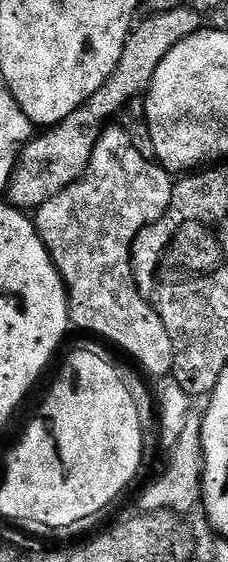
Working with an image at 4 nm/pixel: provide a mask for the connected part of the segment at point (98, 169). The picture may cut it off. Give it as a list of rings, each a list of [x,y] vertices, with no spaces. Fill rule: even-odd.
[[[106,128],[98,139],[89,170],[74,185],[67,187],[62,193],[55,195],[55,199],[43,203],[40,209],[36,210],[37,233],[42,243],[49,249],[65,281],[72,324],[86,329],[89,333],[98,333],[99,336],[114,341],[119,348],[126,349],[150,378],[167,377],[175,369],[173,340],[163,319],[137,290],[137,282],[133,280],[131,272],[130,246],[147,225],[152,225],[168,211],[169,205],[173,202],[175,181],[170,170],[161,168],[156,160],[148,161],[129,142],[129,137],[123,130],[111,128]]]

